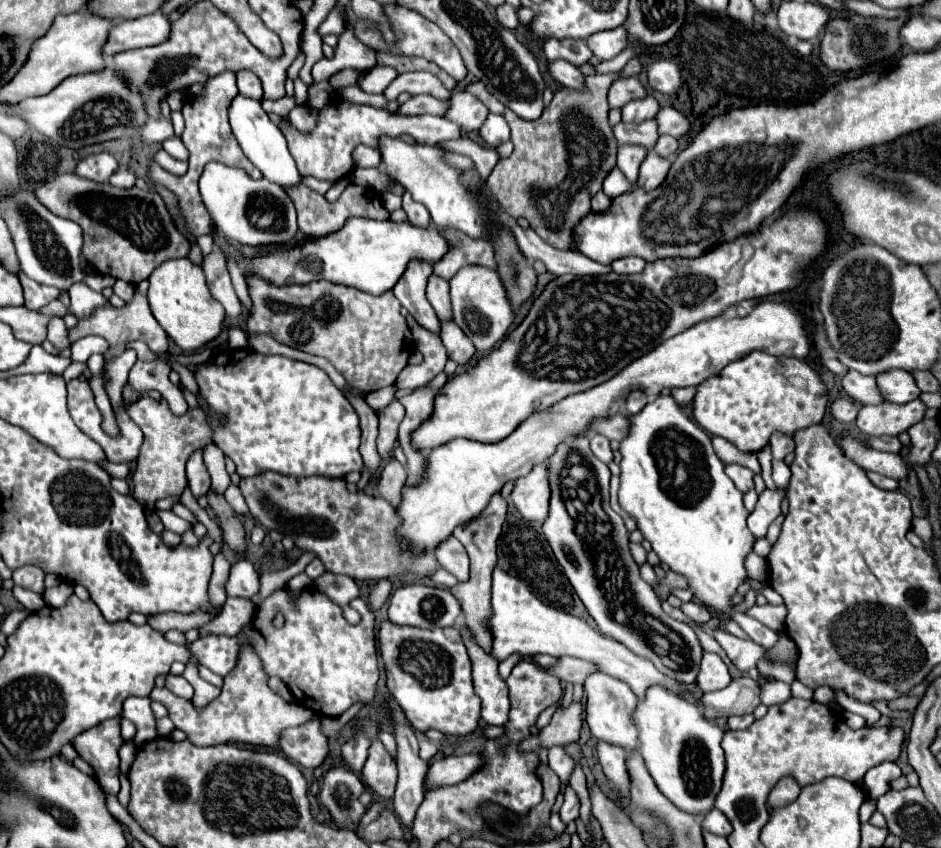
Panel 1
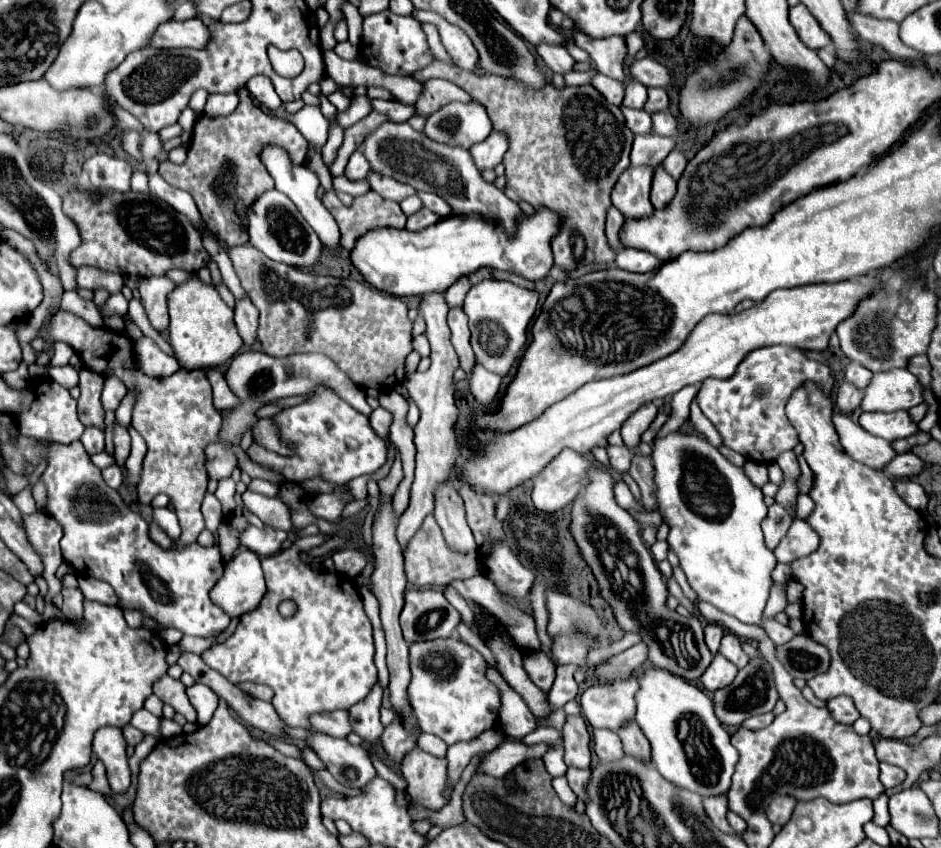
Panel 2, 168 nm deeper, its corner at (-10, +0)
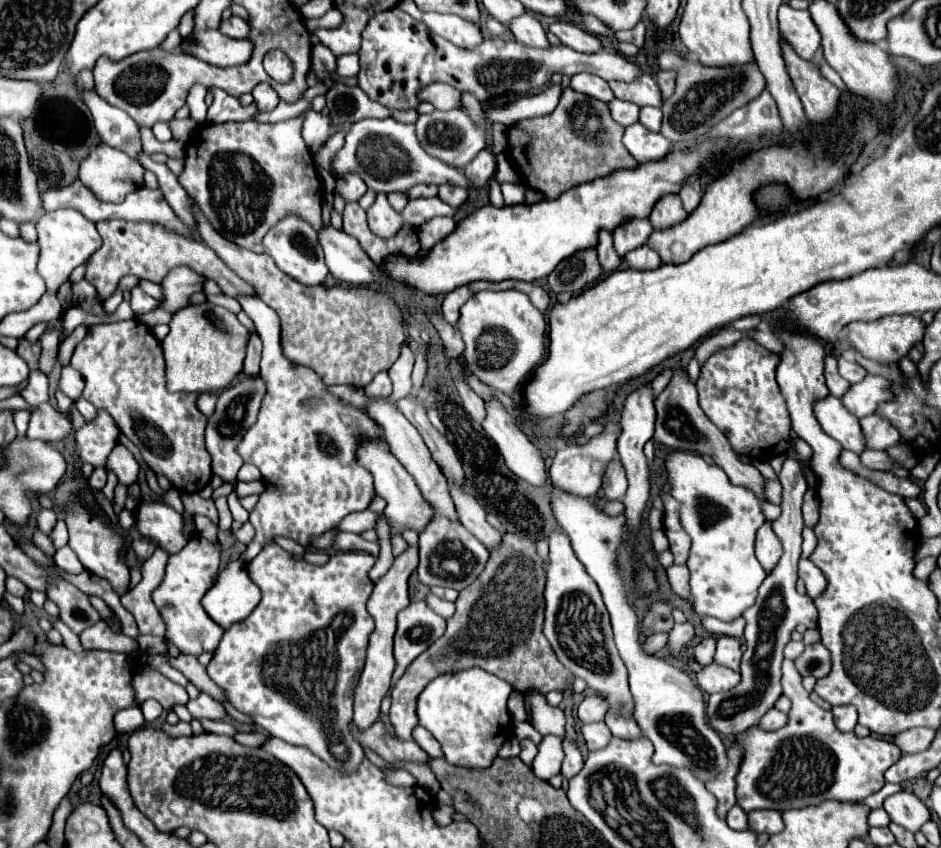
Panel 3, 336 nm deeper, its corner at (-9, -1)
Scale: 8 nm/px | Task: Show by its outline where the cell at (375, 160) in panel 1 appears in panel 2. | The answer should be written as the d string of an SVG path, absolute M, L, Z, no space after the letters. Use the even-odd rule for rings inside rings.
M353 152L345 166L345 176L349 180L363 180L369 174L369 164L365 164L365 158L359 152Z

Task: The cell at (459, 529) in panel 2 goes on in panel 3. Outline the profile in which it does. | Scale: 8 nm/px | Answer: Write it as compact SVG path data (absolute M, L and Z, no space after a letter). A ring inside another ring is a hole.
M372 399L370 405L366 405L370 417L384 429L384 439L388 441L392 453L396 455L396 459L404 465L404 469L414 477L420 493L424 493L426 501L432 501L432 509L436 509L436 515L448 517L450 521L458 521L456 519L456 509L454 509L454 501L446 483L446 477L442 475L440 467L432 461L428 447L424 445L420 433L416 429L412 429L410 421L406 421L406 417L396 409L396 405L388 403L388 399Z

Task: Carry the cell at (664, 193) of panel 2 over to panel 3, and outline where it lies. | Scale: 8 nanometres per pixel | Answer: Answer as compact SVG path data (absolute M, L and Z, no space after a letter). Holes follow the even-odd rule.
M670 193L668 197L660 197L660 201L656 201L656 205L652 207L650 219L654 229L666 229L684 221L686 215L688 213L684 211L680 197L676 193Z

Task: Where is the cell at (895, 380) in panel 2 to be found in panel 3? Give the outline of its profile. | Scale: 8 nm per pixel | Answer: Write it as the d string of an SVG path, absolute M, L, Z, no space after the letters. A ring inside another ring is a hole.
M866 375L864 381L848 389L848 393L842 397L842 403L850 413L854 413L860 419L872 415L878 409L878 405L892 401L892 397L894 393L888 379L880 375Z

